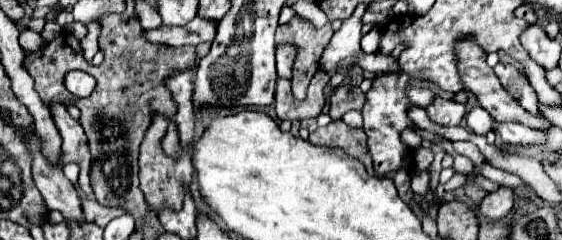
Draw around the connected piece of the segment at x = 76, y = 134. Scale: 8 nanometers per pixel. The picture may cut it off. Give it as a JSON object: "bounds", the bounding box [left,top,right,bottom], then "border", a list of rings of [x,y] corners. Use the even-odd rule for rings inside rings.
{"bounds":[51,104,91,196],"border":[[[53,104],[51,106],[51,114],[55,118],[55,124],[61,132],[63,138],[63,164],[69,162],[77,162],[81,166],[81,174],[79,174],[79,188],[91,196],[91,182],[89,182],[89,168],[91,168],[91,154],[89,154],[89,146],[87,146],[87,138],[83,134],[83,128],[79,124],[79,120],[71,118],[67,108],[63,104]]]}

